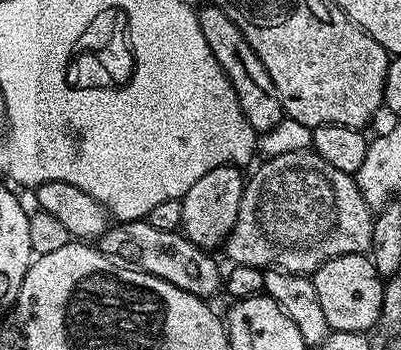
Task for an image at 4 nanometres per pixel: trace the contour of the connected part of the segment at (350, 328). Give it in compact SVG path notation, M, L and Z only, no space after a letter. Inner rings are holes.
M357 252L344 254L324 262L314 273L312 279L316 286L316 298L320 298L320 307L324 310L324 318L328 318L328 326L335 332L361 332L369 333L377 325L382 305L382 290L384 279L377 272L369 255Z

